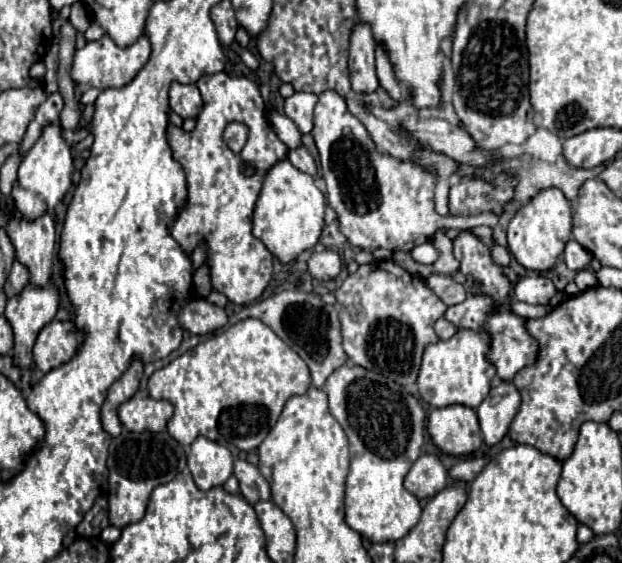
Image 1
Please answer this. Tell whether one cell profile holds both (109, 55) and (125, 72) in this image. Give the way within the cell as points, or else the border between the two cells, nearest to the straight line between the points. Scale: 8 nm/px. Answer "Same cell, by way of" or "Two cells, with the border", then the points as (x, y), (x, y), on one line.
Same cell, by way of (117, 64)

